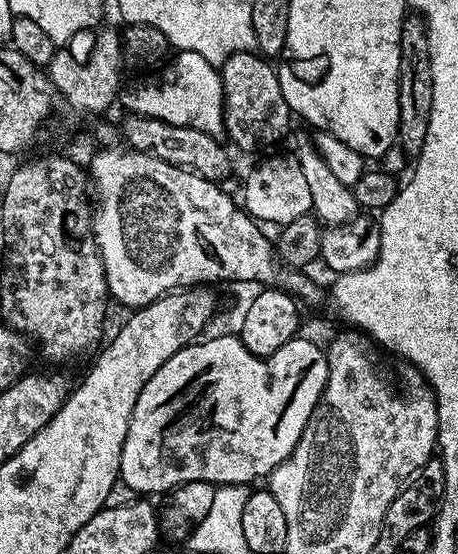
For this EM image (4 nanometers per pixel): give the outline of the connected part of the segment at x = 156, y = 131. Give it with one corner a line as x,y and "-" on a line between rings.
129,115
125,122
119,125
119,133
125,136
126,146
142,149
145,153
154,153
172,165
189,169
205,177
208,181
224,182
224,177
229,173
229,153
220,144
218,138
207,135
203,131
195,131
195,127
175,127
171,123
156,121
150,117

